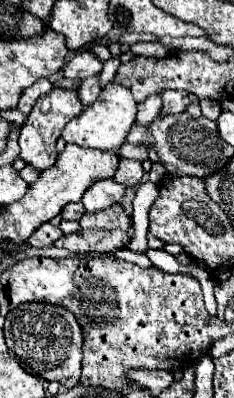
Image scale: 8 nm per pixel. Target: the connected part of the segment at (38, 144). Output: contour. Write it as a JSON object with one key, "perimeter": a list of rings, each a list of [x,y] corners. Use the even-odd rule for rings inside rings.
{"perimeter":[[[53,88],[49,94],[41,96],[31,114],[27,116],[21,134],[19,134],[19,146],[21,146],[21,154],[19,158],[23,158],[27,164],[35,166],[37,170],[47,170],[55,164],[57,160],[57,150],[55,150],[55,142],[61,136],[65,124],[73,118],[79,116],[79,112],[83,110],[83,104],[79,100],[79,92],[73,88]]]}

